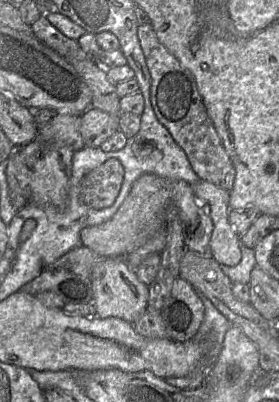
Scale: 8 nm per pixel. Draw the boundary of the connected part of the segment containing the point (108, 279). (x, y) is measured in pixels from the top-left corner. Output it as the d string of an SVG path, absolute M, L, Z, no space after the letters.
M122 257L102 258L92 270L93 303L97 310L97 316L101 318L116 317L130 323L134 323L146 310L149 299L149 287L141 282Z

